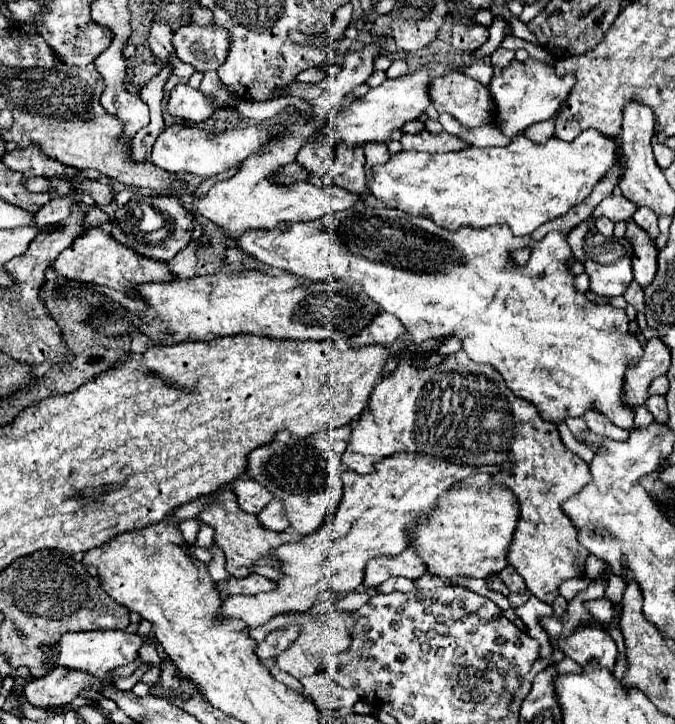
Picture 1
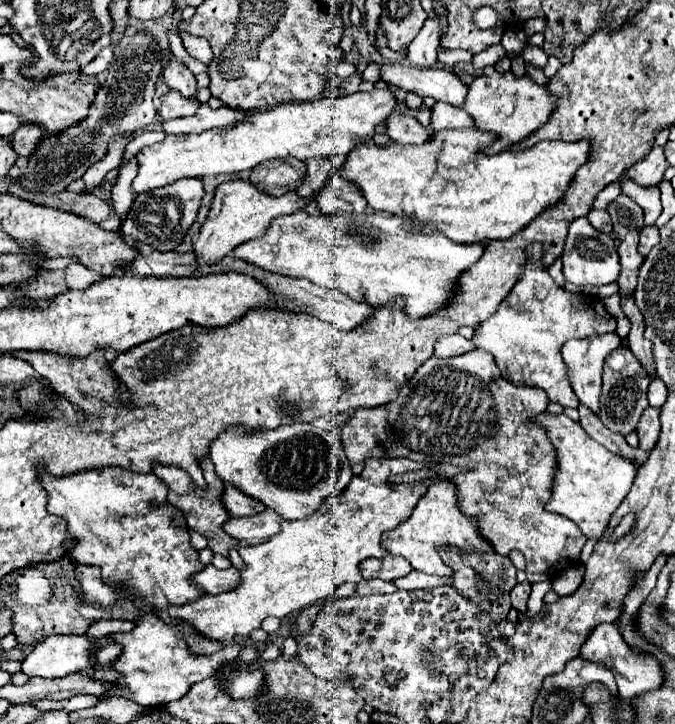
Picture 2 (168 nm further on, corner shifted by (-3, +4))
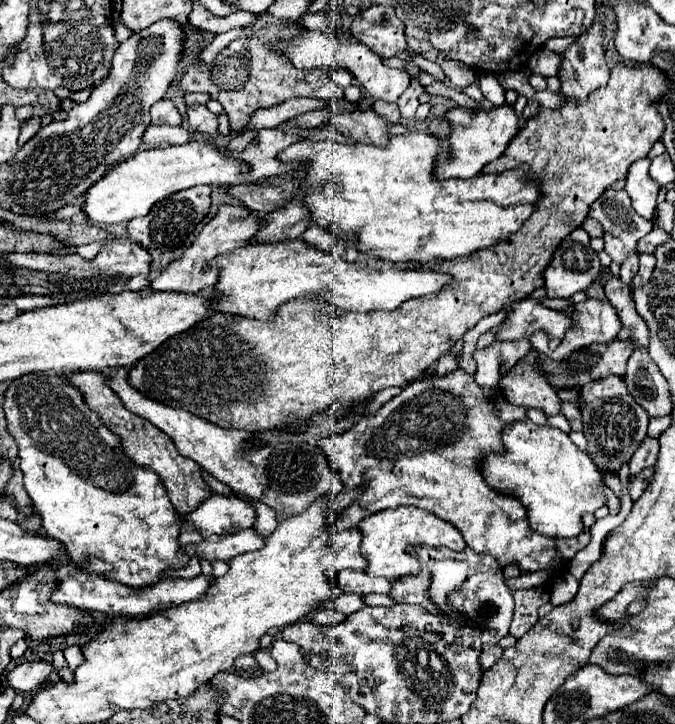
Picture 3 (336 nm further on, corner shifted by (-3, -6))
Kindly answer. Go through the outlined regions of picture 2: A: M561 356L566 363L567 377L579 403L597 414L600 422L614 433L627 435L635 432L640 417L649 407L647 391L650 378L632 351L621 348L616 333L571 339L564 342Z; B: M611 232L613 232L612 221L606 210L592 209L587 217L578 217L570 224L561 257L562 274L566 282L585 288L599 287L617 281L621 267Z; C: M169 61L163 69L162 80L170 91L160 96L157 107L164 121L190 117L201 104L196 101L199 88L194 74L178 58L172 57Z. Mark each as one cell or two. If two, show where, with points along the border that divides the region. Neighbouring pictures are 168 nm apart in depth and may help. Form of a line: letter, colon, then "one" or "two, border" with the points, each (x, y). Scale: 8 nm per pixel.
A: two, border (620, 347), (614, 349), (604, 359), (601, 389), (598, 398), (598, 413)
B: two, border (587, 216), (587, 221), (594, 228), (604, 231), (609, 235)
C: two, border (170, 89), (176, 89), (184, 97), (195, 100)

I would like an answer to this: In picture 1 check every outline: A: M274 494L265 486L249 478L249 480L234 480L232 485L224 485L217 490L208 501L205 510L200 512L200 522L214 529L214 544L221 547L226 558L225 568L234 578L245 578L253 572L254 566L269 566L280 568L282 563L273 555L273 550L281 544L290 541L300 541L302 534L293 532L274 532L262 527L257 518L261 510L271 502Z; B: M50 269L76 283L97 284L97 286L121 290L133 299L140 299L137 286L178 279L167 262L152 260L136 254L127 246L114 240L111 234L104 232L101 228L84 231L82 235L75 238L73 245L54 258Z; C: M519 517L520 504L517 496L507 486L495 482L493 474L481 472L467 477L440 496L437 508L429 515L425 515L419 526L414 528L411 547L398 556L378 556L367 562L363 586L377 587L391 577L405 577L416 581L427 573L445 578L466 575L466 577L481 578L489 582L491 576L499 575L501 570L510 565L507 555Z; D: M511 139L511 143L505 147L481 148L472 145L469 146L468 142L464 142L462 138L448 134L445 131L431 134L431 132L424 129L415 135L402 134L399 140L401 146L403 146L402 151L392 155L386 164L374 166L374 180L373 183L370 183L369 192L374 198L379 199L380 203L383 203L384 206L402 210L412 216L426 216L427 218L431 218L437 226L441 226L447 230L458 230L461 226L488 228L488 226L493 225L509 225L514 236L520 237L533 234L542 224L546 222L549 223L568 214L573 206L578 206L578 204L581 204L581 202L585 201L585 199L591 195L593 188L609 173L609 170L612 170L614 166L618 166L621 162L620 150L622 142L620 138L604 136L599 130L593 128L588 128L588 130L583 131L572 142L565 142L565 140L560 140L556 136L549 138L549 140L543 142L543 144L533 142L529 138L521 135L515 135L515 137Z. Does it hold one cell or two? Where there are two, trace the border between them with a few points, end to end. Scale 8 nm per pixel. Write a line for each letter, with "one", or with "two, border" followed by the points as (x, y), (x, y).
A: two, border (231, 486), (238, 505), (244, 511), (256, 515)
B: one
C: two, border (411, 547), (417, 551), (428, 572)
D: two, border (469, 146), (445, 152), (418, 151), (414, 149), (402, 151)

